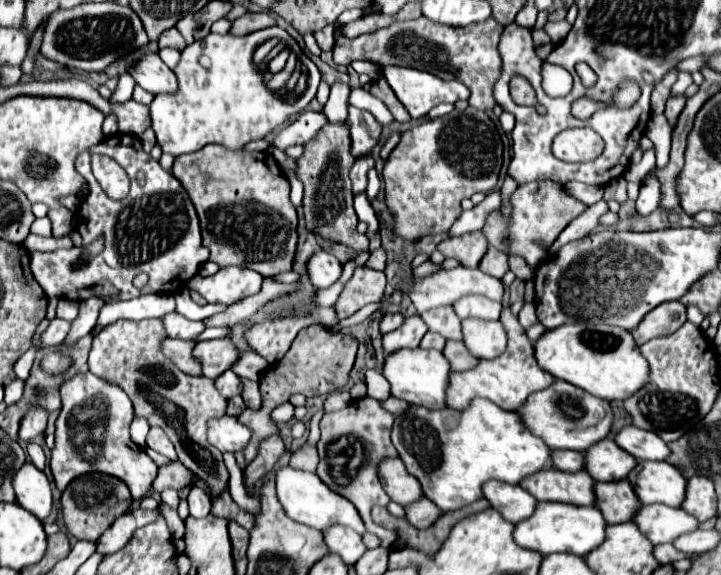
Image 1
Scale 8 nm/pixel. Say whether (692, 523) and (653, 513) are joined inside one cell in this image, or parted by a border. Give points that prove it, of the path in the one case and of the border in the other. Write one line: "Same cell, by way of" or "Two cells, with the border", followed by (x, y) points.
Same cell, by way of (658, 507)

